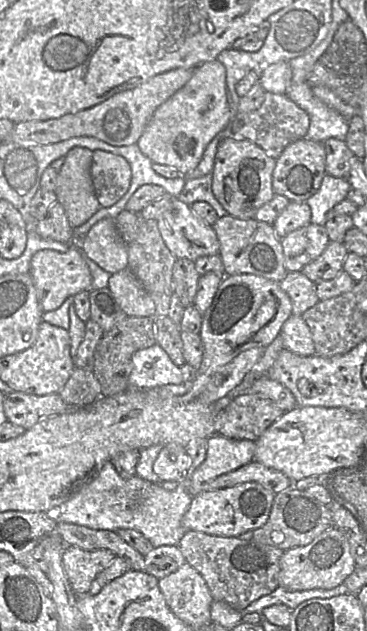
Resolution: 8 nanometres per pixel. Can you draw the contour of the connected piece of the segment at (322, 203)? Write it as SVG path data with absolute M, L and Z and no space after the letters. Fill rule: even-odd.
M326 174L319 190L306 201L311 209L311 223L324 225L327 214L346 199L351 189L346 179Z

